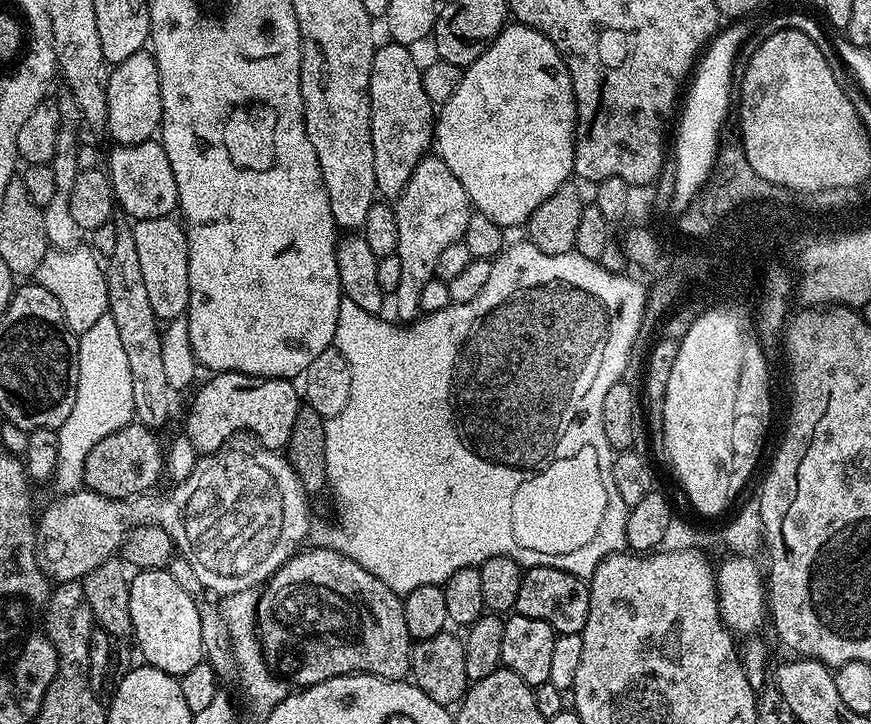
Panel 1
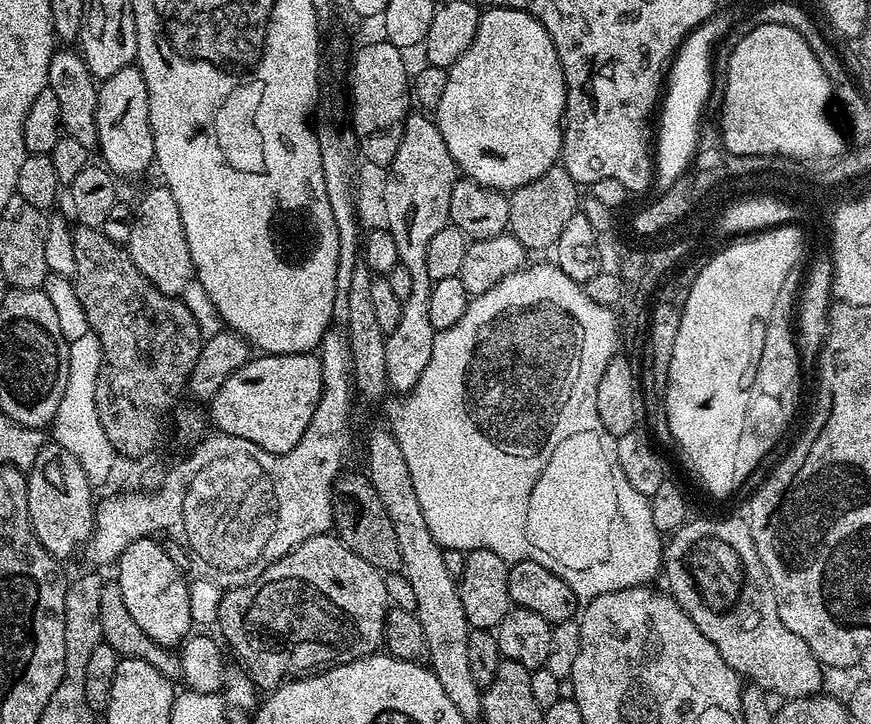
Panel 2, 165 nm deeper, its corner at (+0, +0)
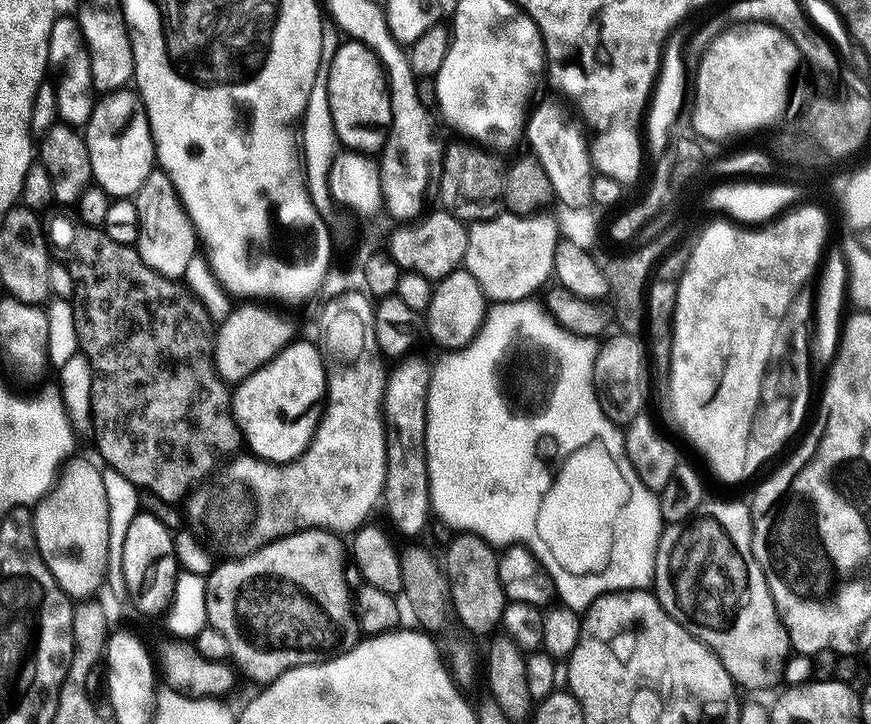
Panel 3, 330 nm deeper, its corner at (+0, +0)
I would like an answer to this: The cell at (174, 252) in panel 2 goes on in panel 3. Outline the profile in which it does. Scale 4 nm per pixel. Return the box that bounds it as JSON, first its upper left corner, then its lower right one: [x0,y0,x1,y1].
[134,170,198,277]

